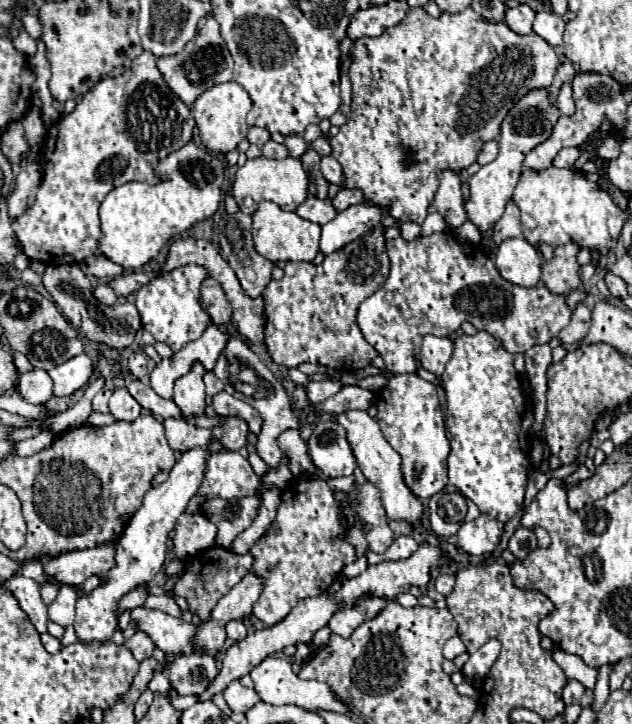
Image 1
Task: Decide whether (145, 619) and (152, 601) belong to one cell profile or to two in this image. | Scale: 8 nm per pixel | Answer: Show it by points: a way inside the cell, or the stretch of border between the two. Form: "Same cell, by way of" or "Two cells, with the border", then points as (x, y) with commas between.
Two cells, with the border (144, 605), (146, 608), (165, 612), (170, 616), (182, 617)

